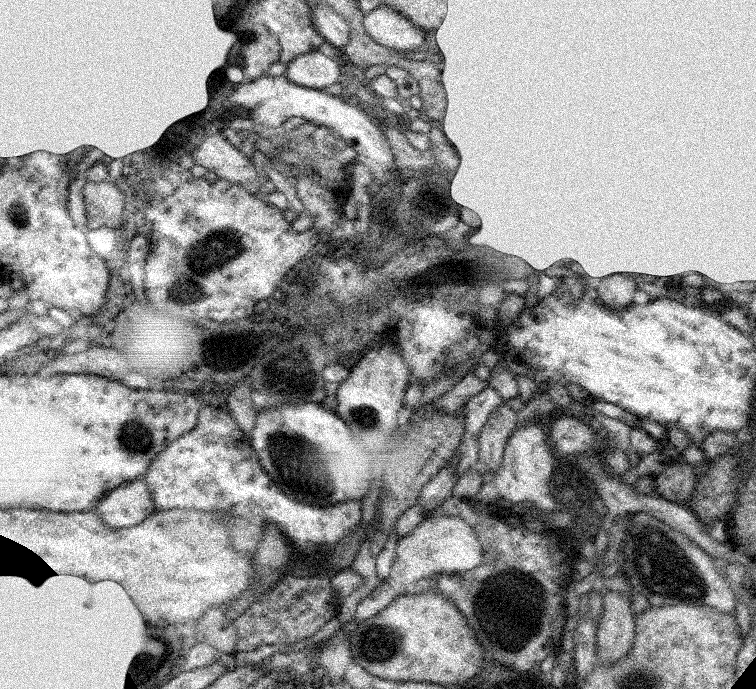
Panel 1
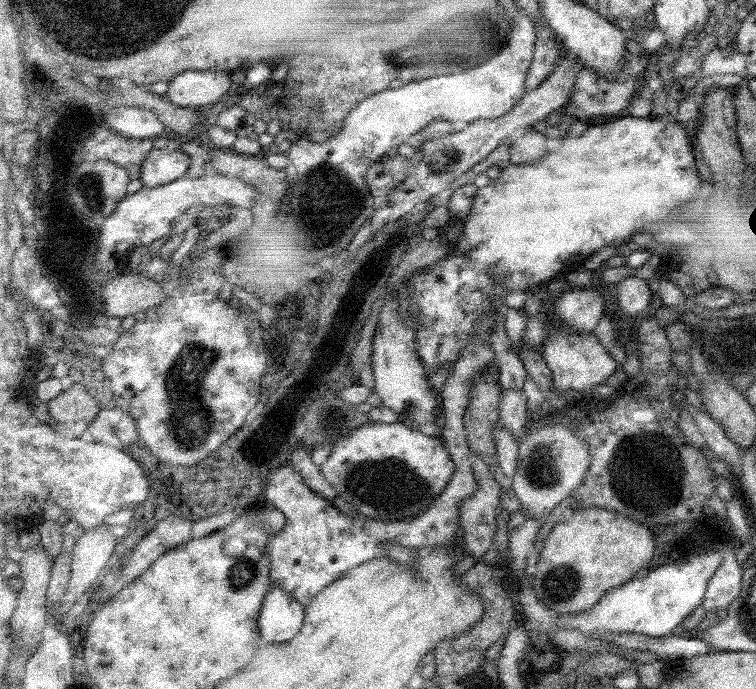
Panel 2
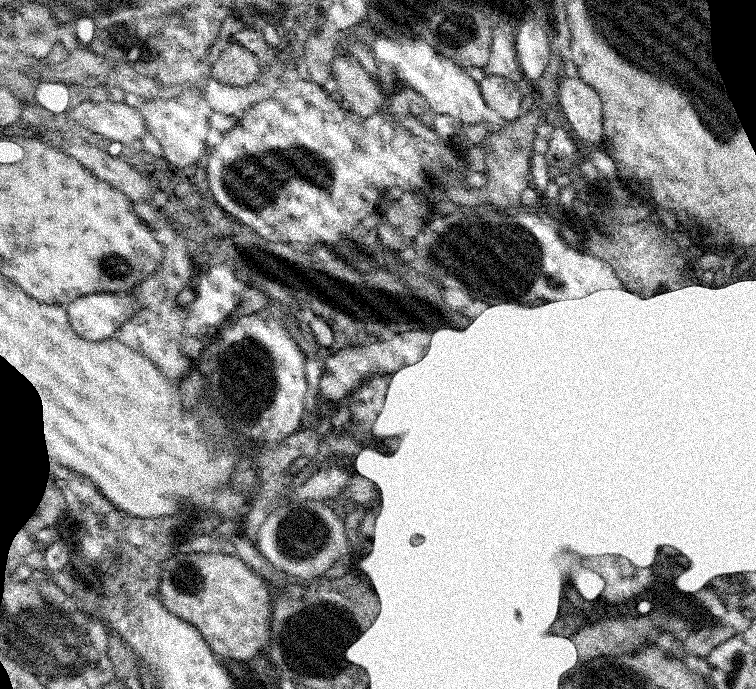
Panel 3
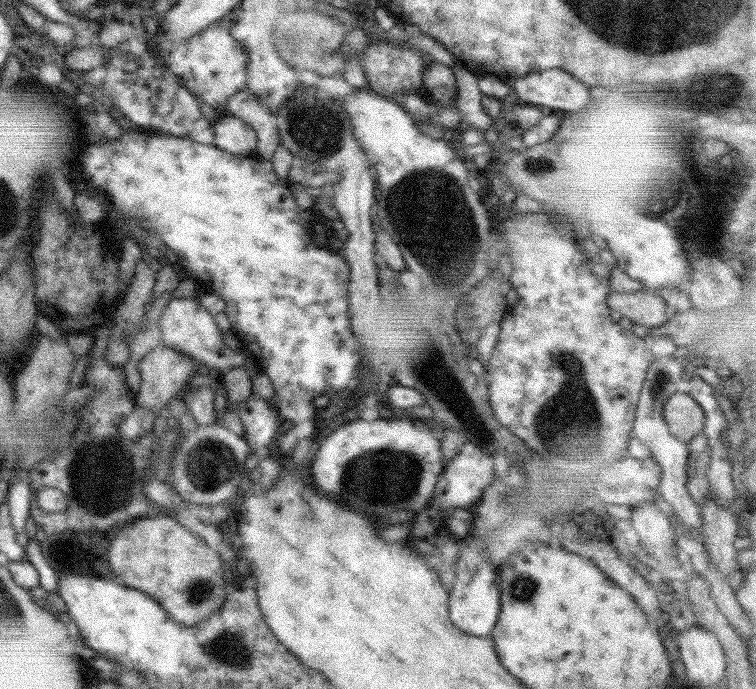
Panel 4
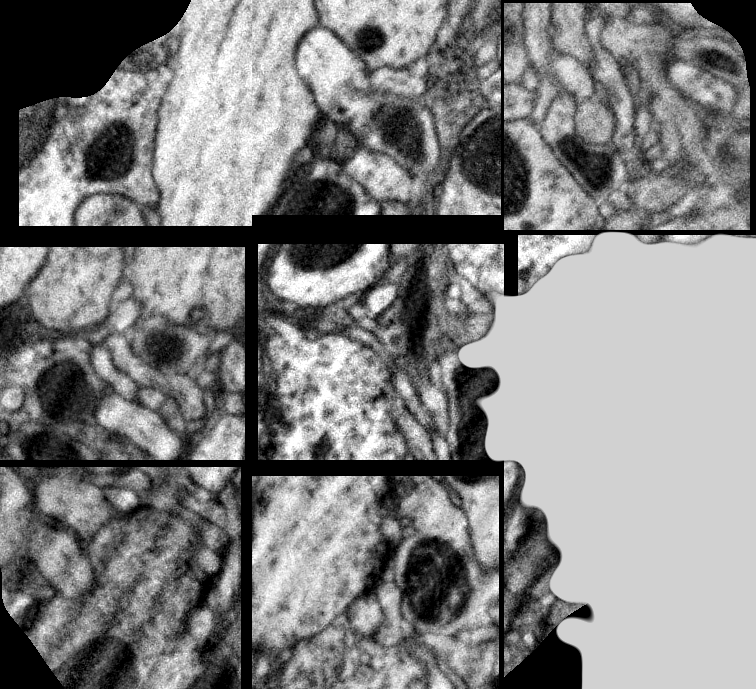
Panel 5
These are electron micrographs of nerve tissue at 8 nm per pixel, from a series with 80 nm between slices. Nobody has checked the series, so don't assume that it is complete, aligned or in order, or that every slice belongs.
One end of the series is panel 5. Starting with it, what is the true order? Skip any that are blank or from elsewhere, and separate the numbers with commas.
5, 4, 3, 2, 1

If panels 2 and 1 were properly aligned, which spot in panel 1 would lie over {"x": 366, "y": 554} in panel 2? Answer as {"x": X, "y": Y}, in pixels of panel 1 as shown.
{"x": 239, "y": 502}

